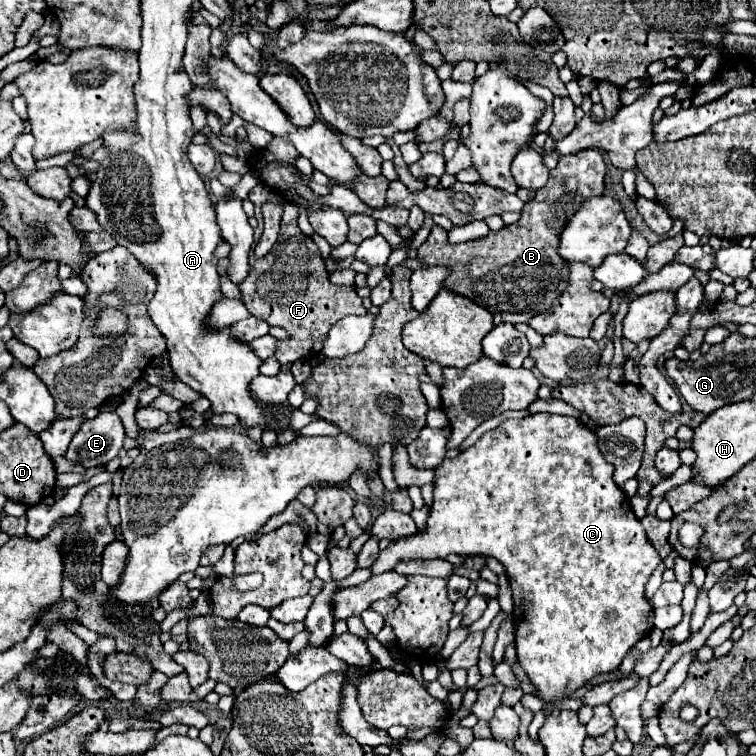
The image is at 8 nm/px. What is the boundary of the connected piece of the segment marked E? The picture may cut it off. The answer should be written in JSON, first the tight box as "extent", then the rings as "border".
{"extent":[64,412,124,468],"border":[[[114,412],[86,420],[74,434],[64,458],[84,468],[108,464],[124,444],[124,426]]]}

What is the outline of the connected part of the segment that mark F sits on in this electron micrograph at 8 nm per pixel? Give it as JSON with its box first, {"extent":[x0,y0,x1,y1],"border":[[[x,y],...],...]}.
{"extent":[238,222,366,364],"border":[[[280,222],[280,236],[274,248],[258,260],[250,254],[250,272],[238,288],[244,294],[244,304],[248,304],[256,318],[290,332],[292,338],[276,343],[274,356],[280,364],[292,364],[294,360],[320,354],[332,324],[348,314],[366,314],[356,288],[336,286],[330,282],[318,246],[300,232],[298,224],[296,228],[282,228]]]}

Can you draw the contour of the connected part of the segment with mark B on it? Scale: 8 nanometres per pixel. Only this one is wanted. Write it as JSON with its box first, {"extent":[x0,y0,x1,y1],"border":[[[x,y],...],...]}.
{"extent":[418,148,606,324],"border":[[[588,148],[576,154],[562,156],[558,160],[558,166],[550,172],[550,180],[544,188],[538,188],[534,198],[524,204],[520,220],[514,224],[506,224],[500,232],[490,232],[486,238],[462,242],[462,244],[448,244],[446,230],[440,226],[434,226],[428,240],[418,248],[418,258],[426,262],[426,266],[436,264],[448,264],[452,268],[450,276],[446,278],[444,286],[448,290],[454,290],[462,296],[468,296],[472,302],[480,304],[494,316],[494,324],[500,322],[528,322],[532,316],[540,312],[548,312],[554,304],[554,300],[568,288],[568,262],[558,254],[558,242],[560,232],[564,230],[564,224],[580,210],[582,200],[590,200],[594,196],[604,194],[604,174],[606,174],[606,162],[600,154],[600,150]]]}

